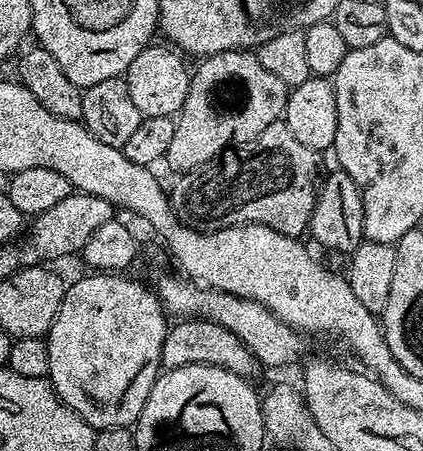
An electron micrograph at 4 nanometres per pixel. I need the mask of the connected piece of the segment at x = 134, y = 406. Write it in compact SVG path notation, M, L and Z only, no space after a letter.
M88 273L85 279L80 279L76 284L69 286L64 293L64 300L58 309L58 313L52 322L52 328L48 330L46 342L50 353L50 369L48 379L52 387L56 390L56 395L60 402L66 404L70 409L74 409L89 423L93 429L103 429L106 427L127 427L131 428L136 419L142 413L142 405L146 405L146 397L150 397L150 389L154 385L156 376L161 374L160 358L162 349L166 341L166 333L170 326L169 316L166 314L164 305L160 298L156 296L155 290L144 283L139 283L136 279L127 279L124 273Z

